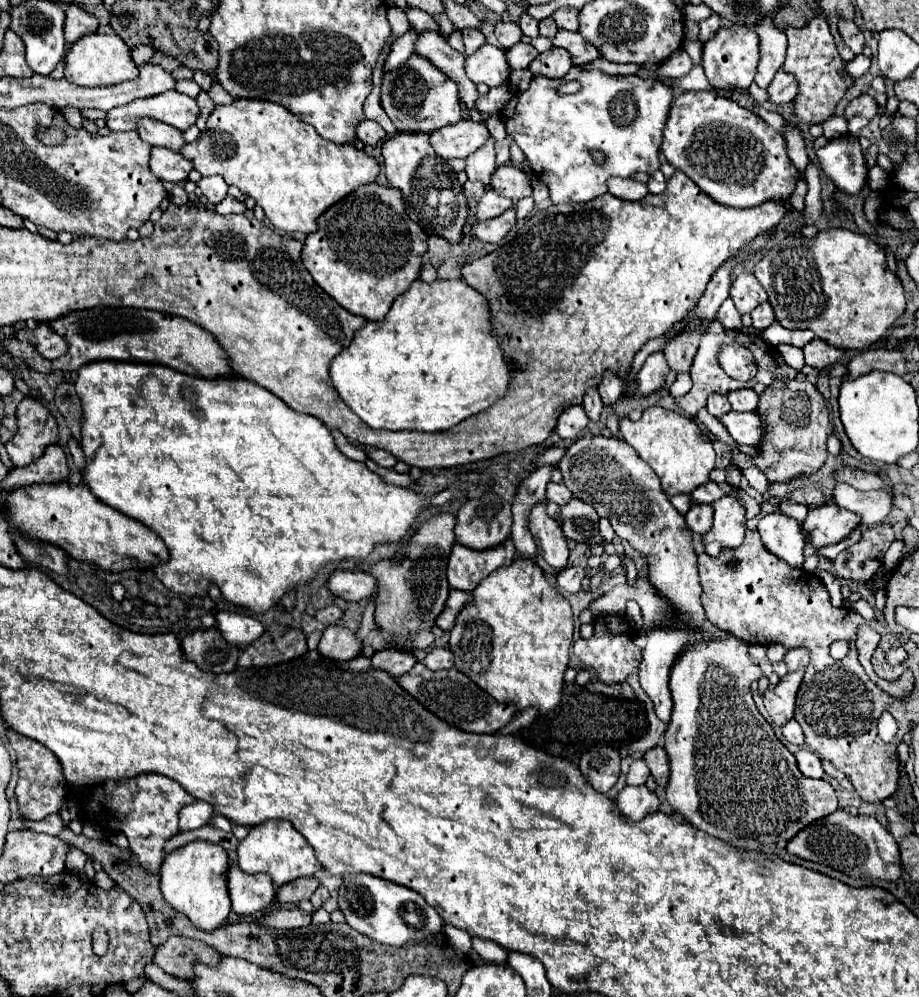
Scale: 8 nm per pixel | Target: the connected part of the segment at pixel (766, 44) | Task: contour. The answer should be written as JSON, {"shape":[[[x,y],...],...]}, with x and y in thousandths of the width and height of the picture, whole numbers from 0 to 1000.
{"shape":[[[827,20],[827,24],[820,28],[823,34],[827,36],[827,64],[820,82],[827,88],[836,88],[840,82],[840,76],[847,72],[849,64],[853,62],[853,52],[855,52],[855,36],[853,30],[844,30],[840,20]]]}

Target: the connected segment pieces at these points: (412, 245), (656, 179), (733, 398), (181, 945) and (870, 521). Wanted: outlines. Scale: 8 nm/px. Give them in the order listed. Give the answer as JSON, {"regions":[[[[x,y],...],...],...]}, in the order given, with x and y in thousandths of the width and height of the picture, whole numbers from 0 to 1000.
{"regions":[[[[413,183],[390,187],[346,219],[346,231],[333,237],[331,269],[372,309],[398,321],[416,321],[431,297],[455,279],[466,237],[448,223],[437,193]]],[[[714,171],[714,173],[707,177],[705,189],[707,189],[709,195],[720,195],[720,193],[723,193],[723,189],[725,189],[725,179],[723,179],[723,175],[720,175],[718,171]]],[[[810,389],[810,391],[801,391],[792,397],[797,411],[799,413],[814,413],[814,411],[823,411],[825,409],[825,395],[818,389]]],[[[185,939],[176,949],[170,951],[168,957],[168,967],[198,983],[209,983],[211,963],[220,967],[237,967],[239,957],[224,947],[218,947],[215,943],[207,943],[200,939]]],[[[914,485],[910,487],[910,493],[908,493],[908,504],[929,516],[936,518],[936,526],[927,532],[927,536],[914,544],[912,548],[903,548],[903,550],[894,550],[887,554],[885,557],[877,559],[873,567],[873,571],[879,575],[886,575],[888,570],[888,562],[890,557],[899,558],[905,562],[910,560],[918,550],[931,546],[936,542],[936,536],[938,532],[947,530],[947,528],[953,528],[958,526],[966,516],[968,512],[973,510],[973,499],[962,493],[962,491],[947,491],[947,493],[936,493],[923,485]]]]}

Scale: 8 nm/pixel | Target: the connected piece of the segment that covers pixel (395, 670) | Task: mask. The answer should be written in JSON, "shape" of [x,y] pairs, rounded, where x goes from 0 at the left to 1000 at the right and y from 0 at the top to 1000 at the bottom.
{"shape":[[[427,650],[409,652],[403,662],[405,662],[405,670],[418,672],[424,678],[437,678],[455,664],[446,654],[431,654]]]}

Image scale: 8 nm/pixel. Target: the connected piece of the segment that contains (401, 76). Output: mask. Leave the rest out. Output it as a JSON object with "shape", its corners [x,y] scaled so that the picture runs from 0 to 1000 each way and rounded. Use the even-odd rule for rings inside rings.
{"shape":[[[448,54],[442,64],[433,70],[420,72],[416,78],[416,108],[437,132],[472,132],[483,124],[494,124],[503,118],[501,112],[501,94],[496,84],[481,74],[477,68],[470,68],[466,60]]]}

